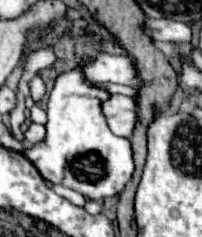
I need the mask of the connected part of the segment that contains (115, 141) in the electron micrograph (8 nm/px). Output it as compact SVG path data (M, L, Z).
M80 68L64 72L58 76L46 106L46 138L24 150L24 156L38 168L44 180L68 186L90 200L120 194L134 172L130 140L110 132L100 112L102 98L108 98L108 92L94 88L82 76Z

